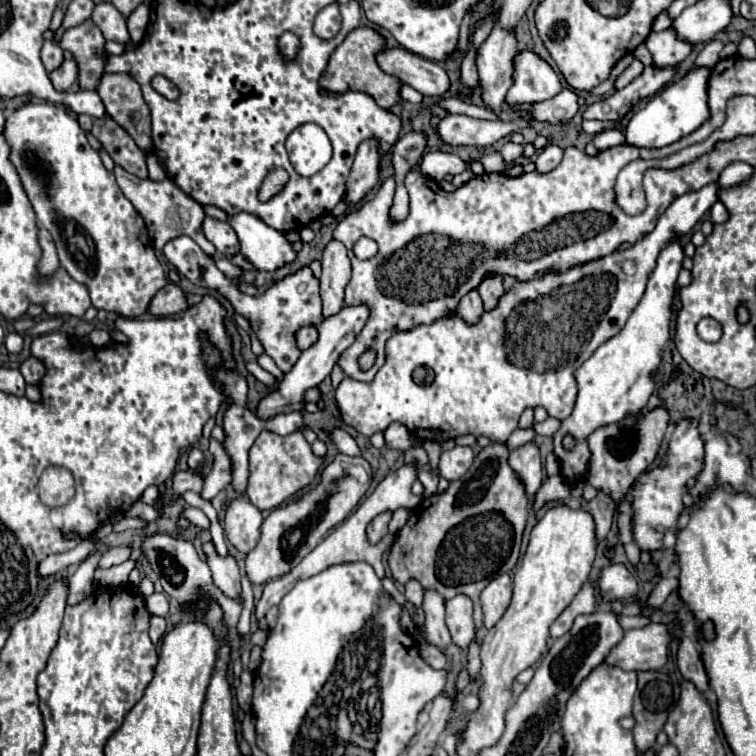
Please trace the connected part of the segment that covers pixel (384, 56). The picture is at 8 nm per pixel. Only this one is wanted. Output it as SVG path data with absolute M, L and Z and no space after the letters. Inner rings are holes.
M402 47L386 49L378 53L376 59L382 71L396 75L402 83L412 85L422 95L442 97L450 89L450 79L440 65L424 57L418 57Z

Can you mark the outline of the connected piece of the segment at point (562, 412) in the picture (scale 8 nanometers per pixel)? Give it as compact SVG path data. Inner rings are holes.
M746 163L728 165L718 185L706 185L700 191L676 197L660 215L654 231L626 251L614 251L602 259L570 267L570 271L548 271L526 283L516 281L502 293L498 307L494 307L494 311L484 311L474 325L454 313L430 325L394 333L386 341L386 363L370 383L346 377L338 385L336 403L342 421L366 437L398 421L416 437L430 441L456 439L466 433L506 441L518 427L522 411L538 405L542 405L550 417L564 421L572 413L578 393L574 371L624 327L646 289L660 249L672 239L690 233L706 209L718 201L716 191L720 187L738 185L750 179L752 173L754 169ZM624 259L636 263L634 275L626 275L620 269L618 263ZM536 307L558 307L558 313L544 317ZM510 337L526 339L526 343L518 343L514 355L506 355L506 339ZM420 365L434 371L434 381L428 387L416 385L412 379L414 369Z

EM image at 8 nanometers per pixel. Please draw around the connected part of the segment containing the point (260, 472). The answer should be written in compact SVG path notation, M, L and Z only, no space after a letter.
M263 431L250 449L250 477L246 495L260 509L270 511L286 501L290 501L298 489L304 489L322 469L322 457L316 457L310 443L300 431L280 436L271 431Z

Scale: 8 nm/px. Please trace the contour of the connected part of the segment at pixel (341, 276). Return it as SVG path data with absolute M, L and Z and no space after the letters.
M330 241L322 255L320 295L324 317L338 313L344 307L344 287L350 281L350 259L346 247L338 241Z

